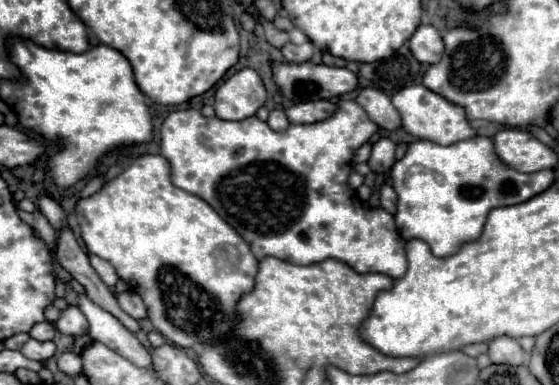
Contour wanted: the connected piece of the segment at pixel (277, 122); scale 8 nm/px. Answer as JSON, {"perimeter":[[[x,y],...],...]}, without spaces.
{"perimeter":[[[274,109],[274,111],[270,111],[268,125],[270,125],[274,131],[284,131],[284,129],[290,125],[290,123],[288,123],[288,119],[286,119],[284,109]]]}

